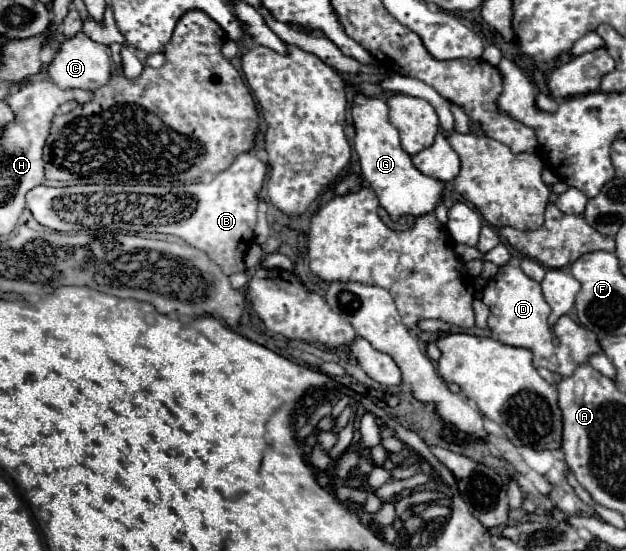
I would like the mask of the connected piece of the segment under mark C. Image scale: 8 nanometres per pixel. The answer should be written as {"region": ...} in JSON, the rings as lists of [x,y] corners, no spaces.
{"region":[[[78,33],[72,39],[66,39],[58,51],[58,55],[54,57],[54,61],[48,67],[50,79],[60,87],[60,89],[84,89],[84,91],[96,91],[98,87],[106,85],[110,81],[110,69],[112,69],[112,61],[110,61],[110,51],[106,45],[92,41],[88,35]]]}

